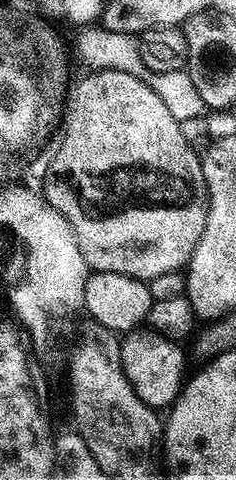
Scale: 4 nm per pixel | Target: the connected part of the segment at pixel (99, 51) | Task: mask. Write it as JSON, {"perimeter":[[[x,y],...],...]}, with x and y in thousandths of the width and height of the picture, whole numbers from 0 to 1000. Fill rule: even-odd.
{"perimeter":[[[369,52],[339,65],[347,67],[326,77],[326,90],[318,81],[318,106],[322,113],[331,106],[381,146],[513,148],[610,165],[754,254],[814,244],[860,244],[873,238],[869,213],[814,175],[788,146],[674,154],[627,148],[602,131],[593,104],[568,79],[542,67],[453,63],[436,52]]]}

